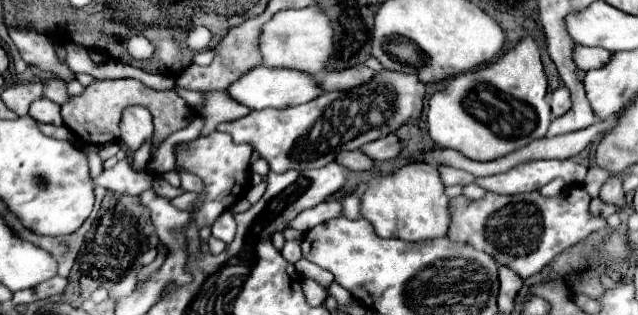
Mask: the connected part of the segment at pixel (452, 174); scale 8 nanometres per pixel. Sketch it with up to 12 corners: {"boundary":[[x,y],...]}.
{"boundary":[[438,167],[444,185],[464,187],[476,179],[474,175]]}

